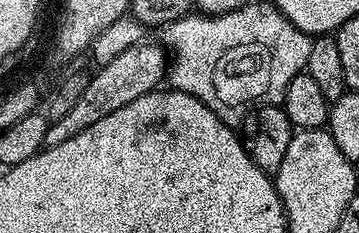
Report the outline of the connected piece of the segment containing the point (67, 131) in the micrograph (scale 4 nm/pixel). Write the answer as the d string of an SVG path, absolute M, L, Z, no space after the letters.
M144 40L139 46L131 46L126 48L126 52L118 52L114 60L103 63L99 69L96 75L91 75L87 79L85 91L79 97L78 104L63 116L62 120L49 125L44 141L45 146L62 144L62 140L70 140L78 136L78 132L90 128L90 124L98 124L102 116L110 116L110 112L118 112L118 108L130 104L130 100L138 100L138 96L157 89L163 83L160 81L163 78L165 81L169 73L170 55L163 45L155 46L154 43Z

